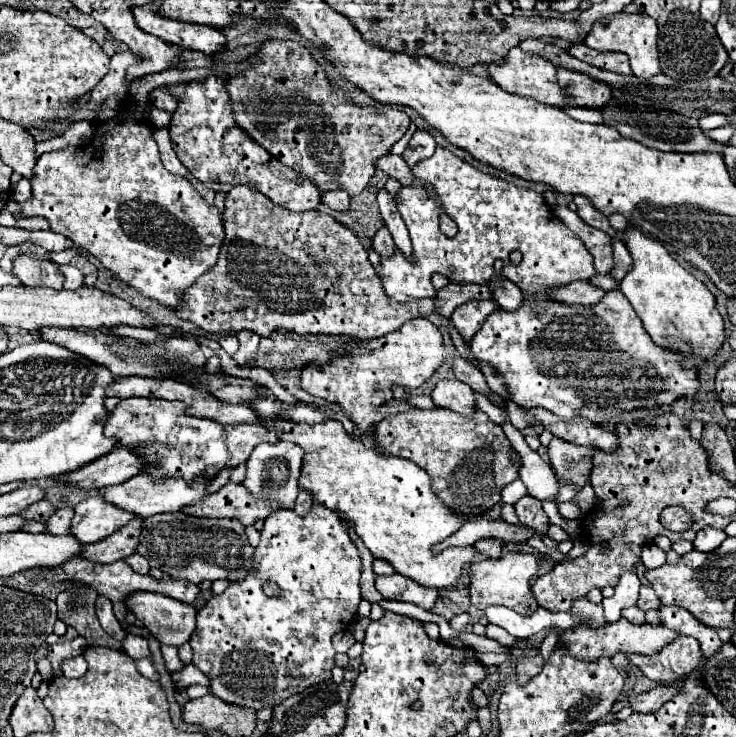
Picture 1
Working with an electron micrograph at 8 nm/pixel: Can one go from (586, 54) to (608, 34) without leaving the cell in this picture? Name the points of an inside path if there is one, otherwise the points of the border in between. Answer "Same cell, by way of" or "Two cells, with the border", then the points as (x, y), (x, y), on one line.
Two cells, with the border (581, 40), (590, 49), (595, 49), (596, 51), (626, 53), (629, 57), (633, 74)

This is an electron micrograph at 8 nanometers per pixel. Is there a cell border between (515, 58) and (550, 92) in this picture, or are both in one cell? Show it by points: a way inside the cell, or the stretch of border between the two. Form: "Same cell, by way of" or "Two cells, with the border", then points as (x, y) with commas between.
Same cell, by way of (526, 72)

